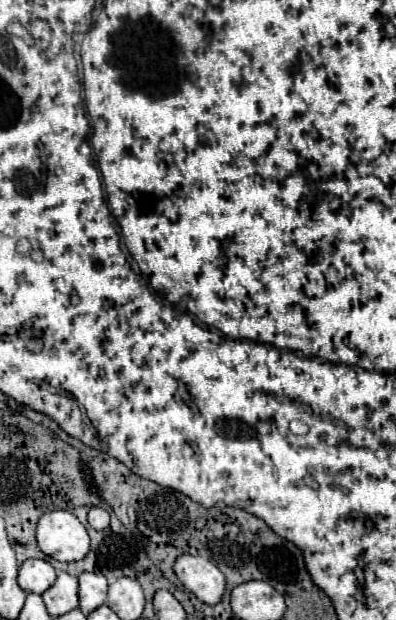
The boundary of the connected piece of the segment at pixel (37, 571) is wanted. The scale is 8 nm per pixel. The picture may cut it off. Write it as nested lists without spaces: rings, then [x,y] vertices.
[[[26,560],[20,564],[18,586],[24,592],[46,592],[56,580],[56,570],[46,560]]]

